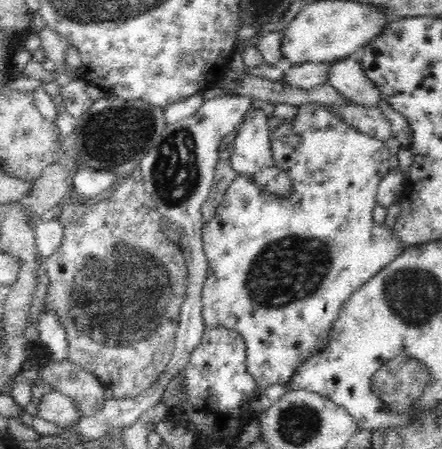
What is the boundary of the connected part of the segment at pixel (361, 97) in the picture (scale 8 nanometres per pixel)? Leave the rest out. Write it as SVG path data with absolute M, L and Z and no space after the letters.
M359 52L336 60L329 70L328 84L352 103L367 107L378 107L381 90L368 80L364 70L360 68Z

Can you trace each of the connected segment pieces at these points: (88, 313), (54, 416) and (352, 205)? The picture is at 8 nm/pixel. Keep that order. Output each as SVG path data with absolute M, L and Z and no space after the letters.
M138 168L107 199L77 200L71 195L58 219L66 232L60 250L43 259L49 278L44 310L57 312L66 329L68 361L96 375L114 392L114 398L138 397L154 388L176 350L181 304L190 284L186 257L164 234L160 224L163 217L146 193Z
M54 390L44 394L41 398L37 415L44 420L64 427L72 426L83 416L72 398Z
M303 104L297 107L297 114L292 119L283 119L281 123L271 131L271 145L276 166L285 170L292 179L293 191L291 197L276 197L270 193L264 193L252 178L238 175L228 187L222 202L216 208L212 221L202 224L203 250L205 251L209 276L206 279L202 296L203 317L207 327L226 326L239 330L244 335L247 352L248 373L257 382L262 391L272 384L288 383L295 371L306 363L308 359L319 353L330 338L332 327L339 320L343 306L350 300L352 294L368 282L370 278L381 272L390 262L396 259L402 247L402 240L394 234L394 228L384 224L376 224L372 219L372 210L377 205L376 194L381 180L388 174L390 165L388 159L391 156L390 149L379 139L356 130L353 126L336 117L330 109L320 104Z

